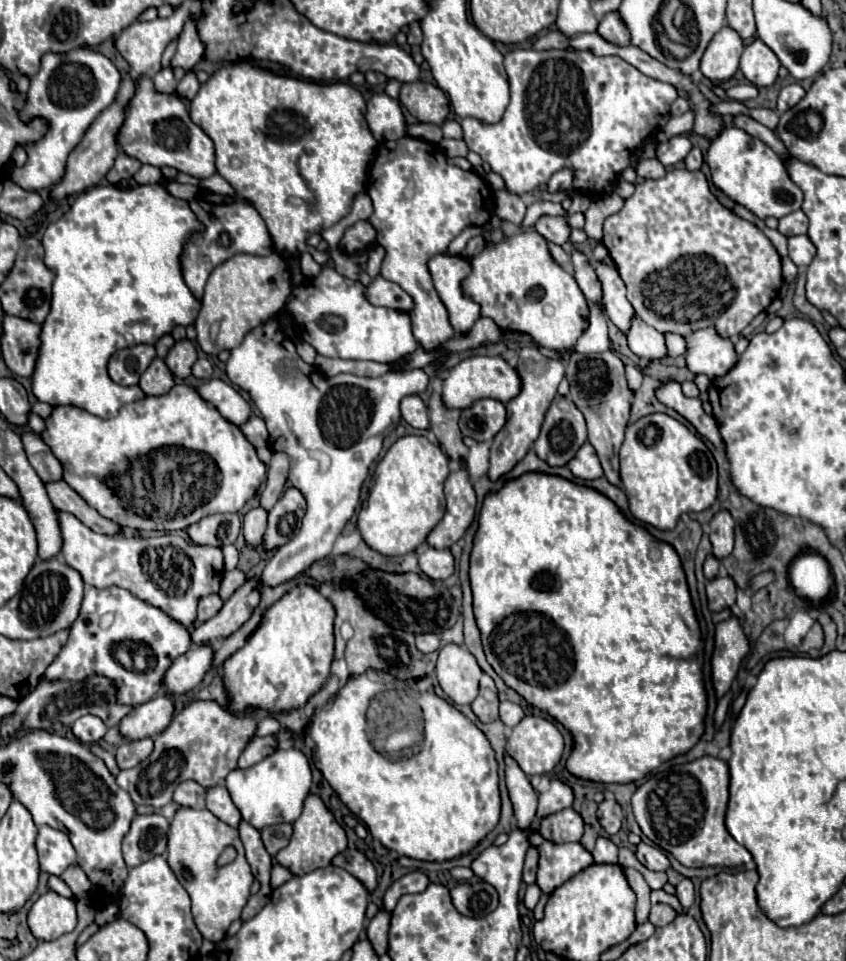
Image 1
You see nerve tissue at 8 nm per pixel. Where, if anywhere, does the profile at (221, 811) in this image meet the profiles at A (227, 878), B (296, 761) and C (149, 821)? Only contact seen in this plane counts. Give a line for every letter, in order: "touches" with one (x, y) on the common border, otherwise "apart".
A: touches (218, 818)
B: touches (233, 801)
C: apart

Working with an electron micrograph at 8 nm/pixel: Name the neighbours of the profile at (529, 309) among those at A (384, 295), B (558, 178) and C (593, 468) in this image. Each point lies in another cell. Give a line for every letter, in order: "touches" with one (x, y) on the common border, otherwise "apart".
A: apart
B: apart
C: apart

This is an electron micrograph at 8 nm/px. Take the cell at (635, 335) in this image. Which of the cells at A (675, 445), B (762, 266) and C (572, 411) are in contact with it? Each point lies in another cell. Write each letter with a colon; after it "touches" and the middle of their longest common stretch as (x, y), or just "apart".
A: apart
B: touches (648, 324)
C: apart

